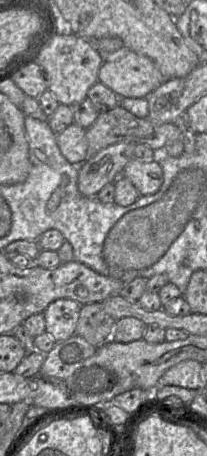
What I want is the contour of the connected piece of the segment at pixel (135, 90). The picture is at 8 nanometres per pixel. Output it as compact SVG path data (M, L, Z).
M129 51L116 59L104 60L98 73L98 82L103 83L120 98L147 98L164 81L161 72L152 59L133 51Z

